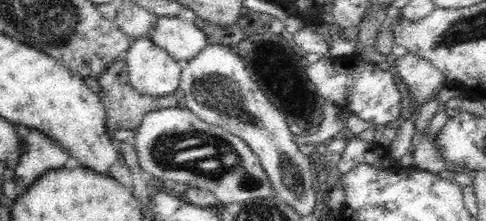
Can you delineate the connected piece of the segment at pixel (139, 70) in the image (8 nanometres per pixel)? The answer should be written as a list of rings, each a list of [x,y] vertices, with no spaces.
[[[150,37],[134,39],[124,61],[129,81],[140,94],[164,96],[179,88],[183,62],[156,46]]]

